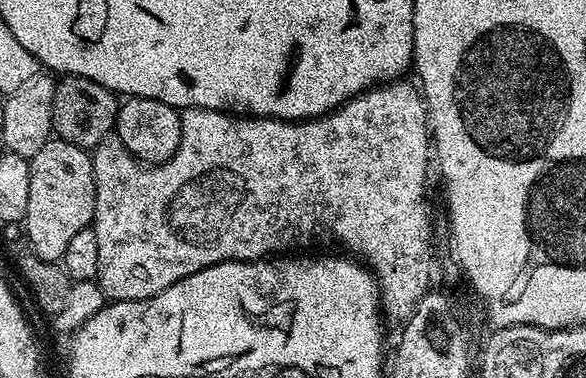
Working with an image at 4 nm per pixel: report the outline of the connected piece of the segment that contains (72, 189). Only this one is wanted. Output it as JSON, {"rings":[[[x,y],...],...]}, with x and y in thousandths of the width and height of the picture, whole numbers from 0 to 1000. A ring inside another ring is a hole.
{"rings":[[[97,362],[53,415],[48,479],[48,563],[41,582],[41,632],[51,640],[56,683],[97,696],[109,680],[109,659],[137,606],[160,585],[160,426],[155,402]]]}

